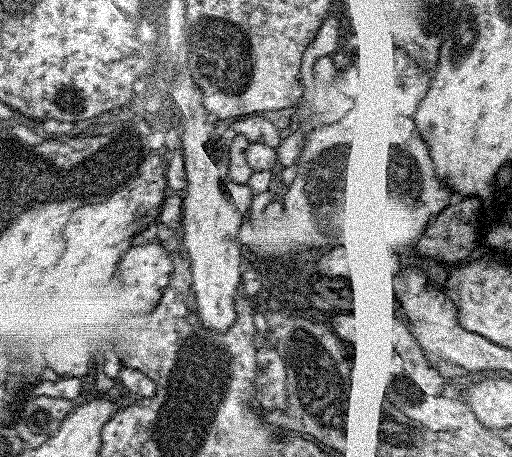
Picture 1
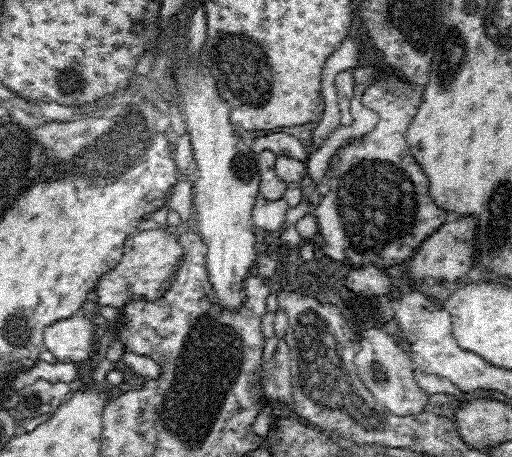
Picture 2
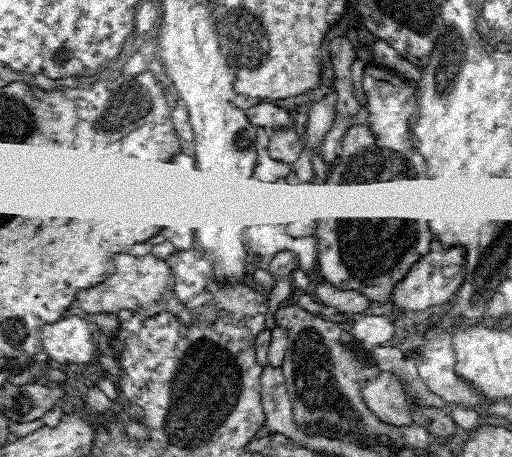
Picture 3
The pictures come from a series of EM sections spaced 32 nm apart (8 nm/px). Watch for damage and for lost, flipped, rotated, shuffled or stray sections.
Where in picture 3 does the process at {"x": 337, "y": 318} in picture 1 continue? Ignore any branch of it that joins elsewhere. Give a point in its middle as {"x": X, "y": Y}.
{"x": 386, "y": 397}

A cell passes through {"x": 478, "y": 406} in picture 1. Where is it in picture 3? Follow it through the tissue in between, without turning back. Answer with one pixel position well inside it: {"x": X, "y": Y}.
{"x": 497, "y": 451}

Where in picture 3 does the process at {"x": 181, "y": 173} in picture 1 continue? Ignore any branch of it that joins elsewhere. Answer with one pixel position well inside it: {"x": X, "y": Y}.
{"x": 181, "y": 122}

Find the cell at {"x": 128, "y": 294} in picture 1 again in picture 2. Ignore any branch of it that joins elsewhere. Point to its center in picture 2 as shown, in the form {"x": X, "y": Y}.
{"x": 148, "y": 258}

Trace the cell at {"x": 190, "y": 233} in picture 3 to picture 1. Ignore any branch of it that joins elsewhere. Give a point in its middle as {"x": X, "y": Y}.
{"x": 170, "y": 215}

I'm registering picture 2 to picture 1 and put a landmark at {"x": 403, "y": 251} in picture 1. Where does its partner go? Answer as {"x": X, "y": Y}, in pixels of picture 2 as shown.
{"x": 399, "y": 267}

